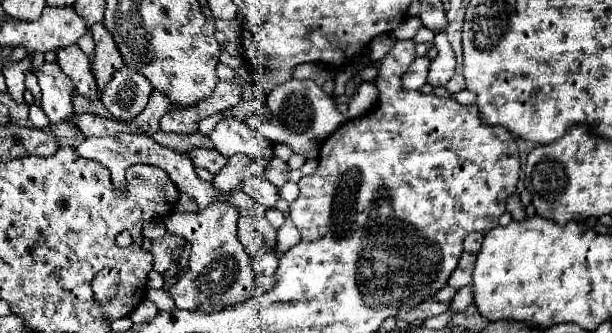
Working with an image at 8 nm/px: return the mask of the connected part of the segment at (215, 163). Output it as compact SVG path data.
M195 148L193 152L189 152L189 156L191 156L191 160L193 160L195 166L203 166L203 168L209 170L211 174L217 174L217 172L225 166L225 162L227 162L227 158L221 156L217 150Z

